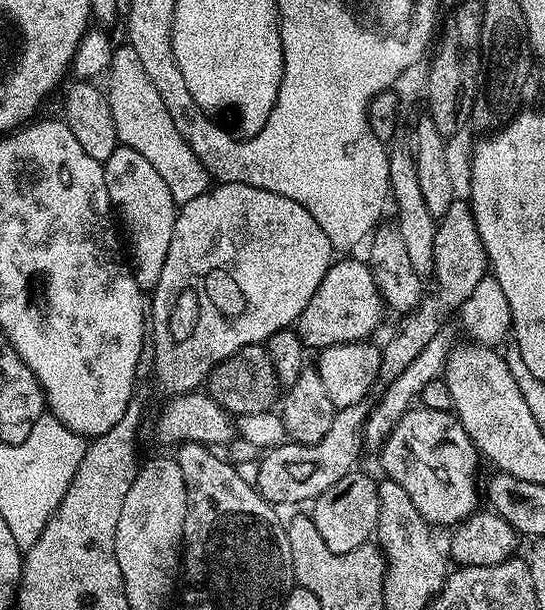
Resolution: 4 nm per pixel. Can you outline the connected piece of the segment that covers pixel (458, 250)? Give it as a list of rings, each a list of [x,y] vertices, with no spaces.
[[[452,204],[447,209],[447,213],[440,218],[440,223],[435,227],[435,255],[434,255],[434,272],[432,281],[438,284],[438,290],[435,293],[427,292],[423,296],[422,304],[414,310],[413,313],[401,318],[402,326],[398,329],[398,334],[391,339],[387,345],[381,346],[382,358],[380,359],[378,381],[389,383],[404,371],[408,371],[408,363],[432,343],[432,339],[437,333],[443,332],[442,320],[450,312],[461,310],[464,299],[472,295],[476,283],[487,276],[488,262],[484,243],[478,239],[478,232],[469,212],[462,211],[458,213],[459,206]]]

